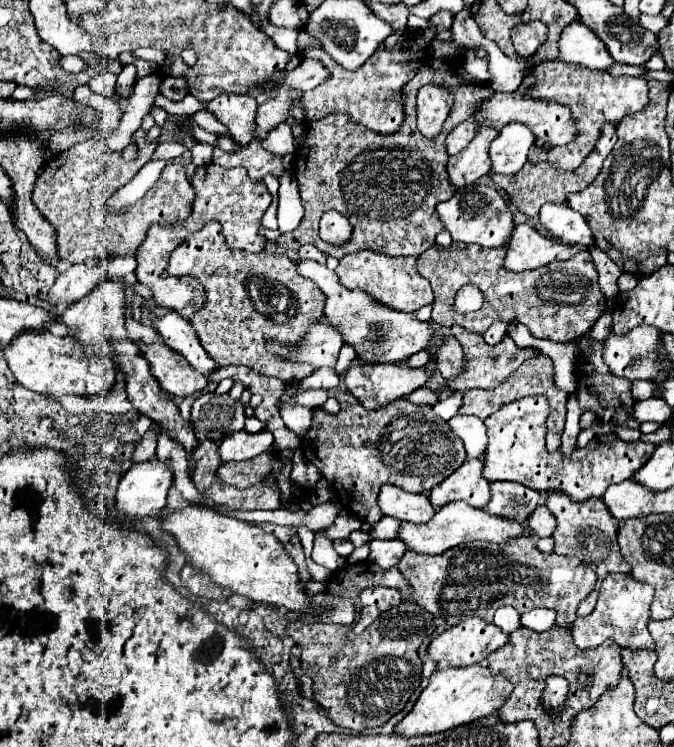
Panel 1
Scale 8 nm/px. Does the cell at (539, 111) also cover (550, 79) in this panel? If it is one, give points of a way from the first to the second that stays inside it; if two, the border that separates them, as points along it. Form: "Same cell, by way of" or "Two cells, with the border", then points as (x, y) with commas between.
Two cells, with the border (517, 91), (528, 94), (534, 99), (541, 99), (543, 102), (564, 103), (565, 106), (569, 107), (576, 127)

